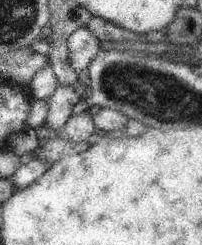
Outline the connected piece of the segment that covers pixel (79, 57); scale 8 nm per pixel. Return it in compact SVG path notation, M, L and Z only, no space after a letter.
M80 27L69 36L67 48L69 50L69 60L71 60L71 68L78 74L82 70L87 69L93 58L101 52L102 48L99 46L99 40L87 30L87 28Z

